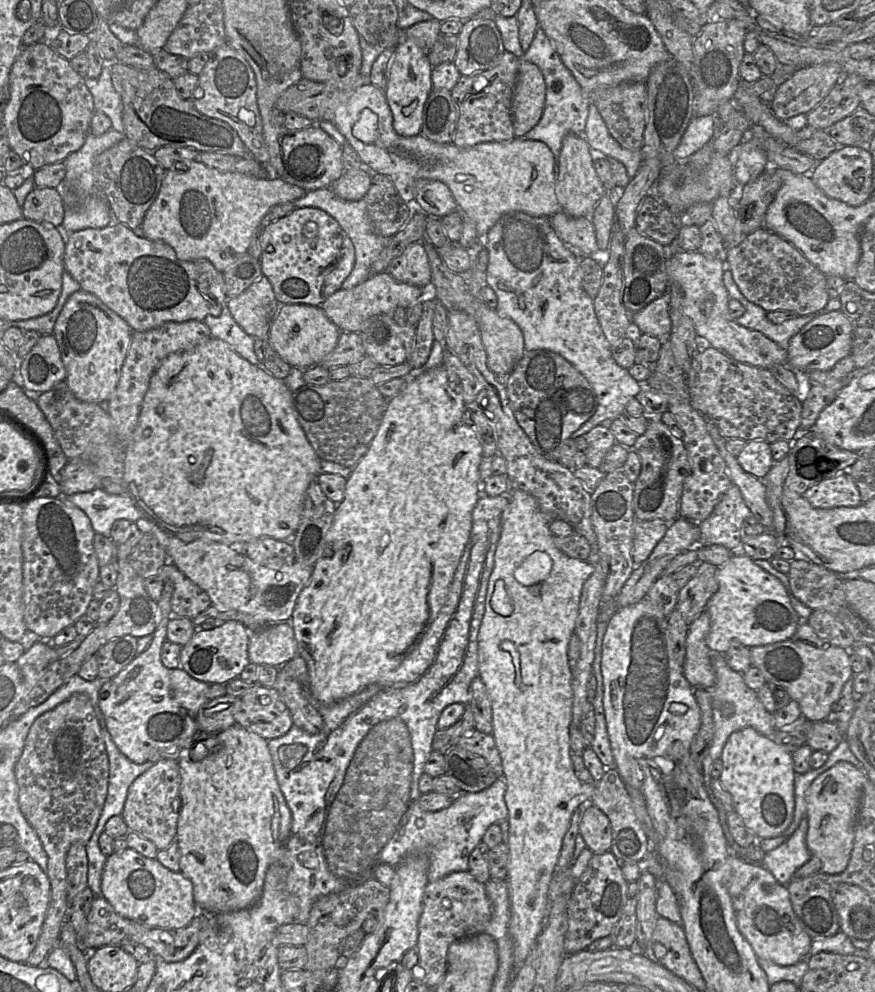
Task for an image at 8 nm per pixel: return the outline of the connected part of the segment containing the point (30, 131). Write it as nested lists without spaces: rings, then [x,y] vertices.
[[[45,41],[25,46],[17,55],[9,73],[10,98],[4,110],[2,125],[7,130],[11,150],[35,171],[46,165],[63,162],[85,143],[90,133],[91,119],[96,112],[85,78],[73,69],[68,59]]]

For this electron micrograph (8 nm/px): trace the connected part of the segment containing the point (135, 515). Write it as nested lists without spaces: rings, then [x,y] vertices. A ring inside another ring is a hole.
[[[96,488],[64,496],[65,501],[80,508],[90,519],[95,533],[111,538],[111,527],[119,519],[136,522],[144,514],[131,500],[128,492],[122,495],[108,494]]]

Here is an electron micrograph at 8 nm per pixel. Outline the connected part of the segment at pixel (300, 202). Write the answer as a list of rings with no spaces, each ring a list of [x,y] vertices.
[[[330,187],[307,192],[303,197],[293,201],[296,208],[311,207],[319,208],[331,215],[347,233],[355,249],[355,263],[349,276],[342,283],[341,289],[351,289],[368,279],[371,273],[371,266],[379,256],[386,240],[389,238],[376,234],[371,226],[366,202],[364,199],[347,201],[337,197]]]

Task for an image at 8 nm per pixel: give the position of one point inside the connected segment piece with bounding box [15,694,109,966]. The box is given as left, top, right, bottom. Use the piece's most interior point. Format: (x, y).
(63, 772)

